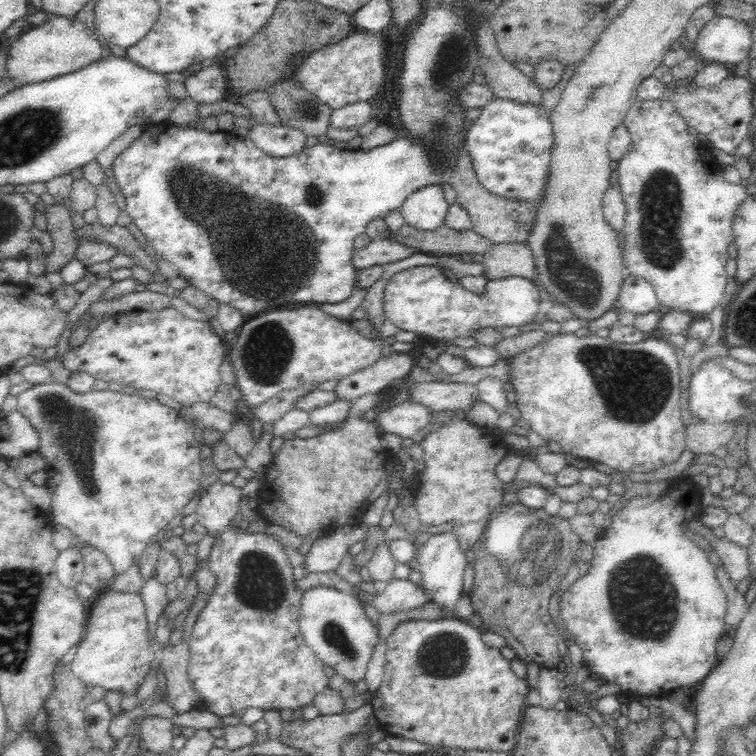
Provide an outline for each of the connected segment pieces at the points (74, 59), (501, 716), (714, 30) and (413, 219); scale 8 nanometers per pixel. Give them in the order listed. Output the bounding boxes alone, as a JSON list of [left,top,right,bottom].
[[6,13,104,86],[370,618,530,753],[692,15,751,64],[400,185,448,230]]

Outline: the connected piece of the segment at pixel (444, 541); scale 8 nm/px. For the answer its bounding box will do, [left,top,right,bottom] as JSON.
[416,532,468,611]

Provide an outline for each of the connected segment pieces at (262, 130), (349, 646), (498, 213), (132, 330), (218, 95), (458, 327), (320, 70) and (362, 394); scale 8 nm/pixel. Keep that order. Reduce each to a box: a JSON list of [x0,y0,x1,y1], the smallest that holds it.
[[249,122,307,156],[299,585,378,684],[445,120,536,244],[61,306,227,408],[183,58,227,104],[383,266,540,343],[291,30,384,109],[334,352,414,402]]

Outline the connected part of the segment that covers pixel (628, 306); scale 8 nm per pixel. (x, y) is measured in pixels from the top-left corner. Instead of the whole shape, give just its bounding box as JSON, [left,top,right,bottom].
[617,275,660,315]

